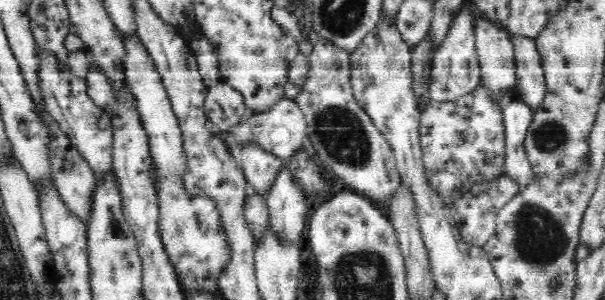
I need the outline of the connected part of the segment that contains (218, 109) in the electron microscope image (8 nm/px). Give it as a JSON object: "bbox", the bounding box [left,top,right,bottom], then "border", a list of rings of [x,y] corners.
{"bbox":[204,80,252,131],"border":[[[224,80],[209,87],[204,111],[206,116],[219,130],[226,131],[243,118],[251,115],[252,110],[245,105],[243,95]]]}

